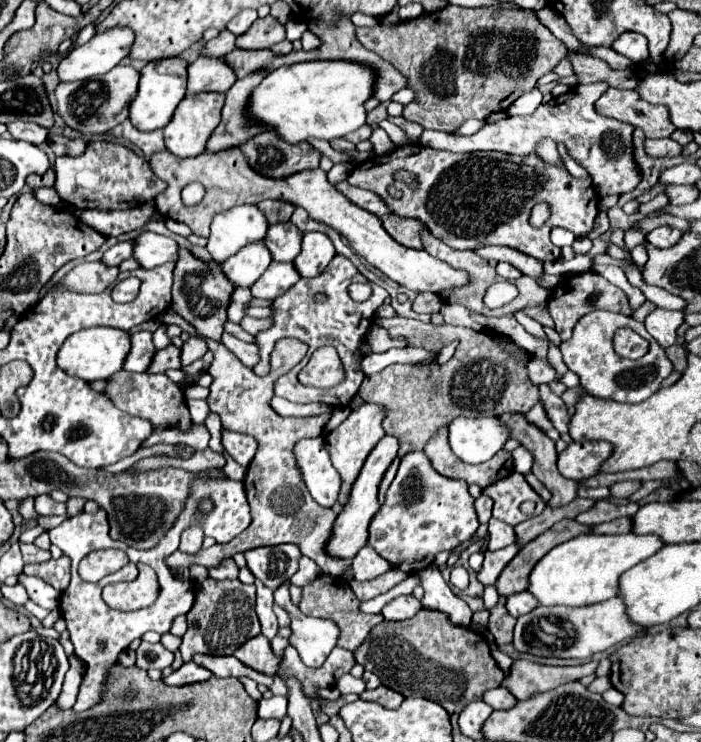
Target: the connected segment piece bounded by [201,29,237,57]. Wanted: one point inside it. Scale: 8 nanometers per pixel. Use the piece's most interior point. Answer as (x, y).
(225, 43)

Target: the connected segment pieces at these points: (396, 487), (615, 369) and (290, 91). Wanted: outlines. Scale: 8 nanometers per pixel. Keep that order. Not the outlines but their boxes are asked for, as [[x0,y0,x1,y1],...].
[[369,453,479,571],[559,311,673,403],[249,61,377,143]]

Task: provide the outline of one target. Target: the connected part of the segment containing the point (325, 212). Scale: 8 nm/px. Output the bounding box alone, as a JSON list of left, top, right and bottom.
[149,147,471,295]

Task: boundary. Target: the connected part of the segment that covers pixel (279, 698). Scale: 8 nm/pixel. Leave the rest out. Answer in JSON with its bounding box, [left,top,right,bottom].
[259,695,287,719]

